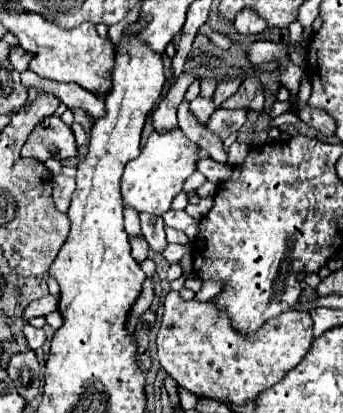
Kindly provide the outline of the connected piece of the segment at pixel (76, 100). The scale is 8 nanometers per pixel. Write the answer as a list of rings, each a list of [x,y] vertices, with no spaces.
[[[27,70],[27,72],[21,74],[21,82],[27,88],[39,88],[41,92],[59,96],[59,100],[67,108],[81,108],[83,112],[87,112],[89,116],[93,116],[93,120],[99,120],[99,116],[103,116],[103,98],[99,98],[99,96],[83,90],[77,84],[63,84],[63,82],[47,80],[47,78],[37,76],[31,70]]]

